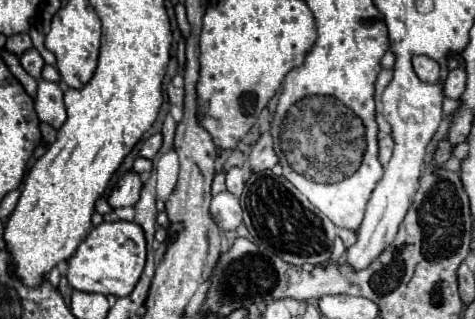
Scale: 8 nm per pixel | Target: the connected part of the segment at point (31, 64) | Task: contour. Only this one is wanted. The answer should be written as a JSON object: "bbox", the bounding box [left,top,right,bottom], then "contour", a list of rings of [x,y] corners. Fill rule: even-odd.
{"bbox":[20,47,44,79],"contour":[[[30,47],[30,51],[26,51],[20,57],[20,63],[26,69],[26,73],[30,73],[34,79],[40,79],[40,73],[42,73],[42,67],[44,67],[44,59],[40,57],[40,53],[34,47]]]}

